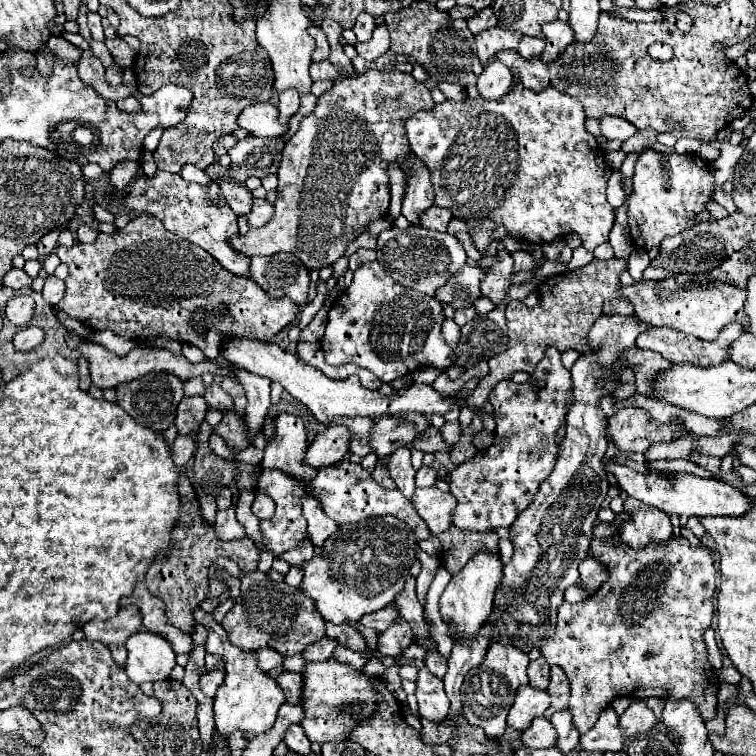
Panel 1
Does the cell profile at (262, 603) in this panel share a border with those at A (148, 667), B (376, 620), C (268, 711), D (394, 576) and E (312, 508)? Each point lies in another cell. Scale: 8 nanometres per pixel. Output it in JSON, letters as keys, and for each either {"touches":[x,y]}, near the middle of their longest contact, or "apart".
{"A":"apart","B":"apart","C":{"touches":[232,642]},"D":{"touches":[313,603]},"E":"apart"}

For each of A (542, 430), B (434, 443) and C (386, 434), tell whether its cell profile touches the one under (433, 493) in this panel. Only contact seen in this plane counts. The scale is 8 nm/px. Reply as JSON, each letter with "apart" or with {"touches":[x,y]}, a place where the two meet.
{"A":{"touches":[454,507]},"B":"apart","C":"apart"}

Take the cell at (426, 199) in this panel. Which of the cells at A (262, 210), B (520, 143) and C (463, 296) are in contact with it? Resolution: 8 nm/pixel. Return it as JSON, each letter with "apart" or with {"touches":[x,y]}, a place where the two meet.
{"A":"apart","B":{"touches":[428,172]},"C":"apart"}

